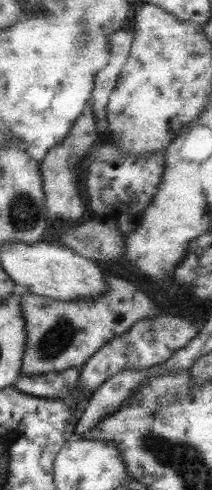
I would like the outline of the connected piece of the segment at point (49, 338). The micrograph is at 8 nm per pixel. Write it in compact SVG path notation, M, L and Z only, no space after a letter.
M105 274L107 291L96 299L60 301L21 291L22 317L27 333L22 373L40 375L82 366L112 338L130 330L138 320L163 316L160 302L146 296L131 282Z

